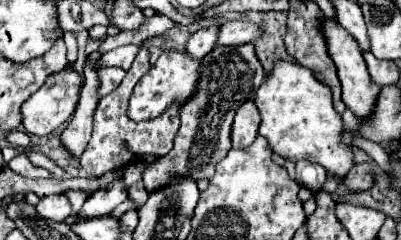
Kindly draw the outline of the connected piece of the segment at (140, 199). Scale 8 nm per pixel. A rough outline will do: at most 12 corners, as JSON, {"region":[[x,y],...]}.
{"region":[[142,181],[128,189],[128,197],[134,199],[138,207],[148,199],[148,191]]}

